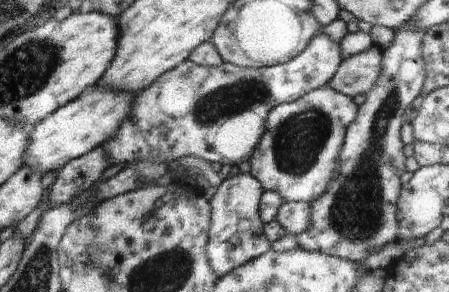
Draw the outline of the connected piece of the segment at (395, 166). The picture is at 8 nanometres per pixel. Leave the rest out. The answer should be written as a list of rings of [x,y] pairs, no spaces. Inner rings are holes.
[[[410,19],[401,24],[387,48],[383,49],[381,71],[375,85],[365,94],[366,101],[359,106],[356,118],[349,124],[339,152],[338,168],[333,172],[326,190],[310,204],[311,221],[304,232],[294,238],[307,251],[318,251],[341,259],[362,263],[385,244],[398,242],[399,226],[397,202],[401,193],[400,176],[406,172],[404,144],[401,139],[404,111],[420,94],[426,78],[421,44],[424,31]]]

